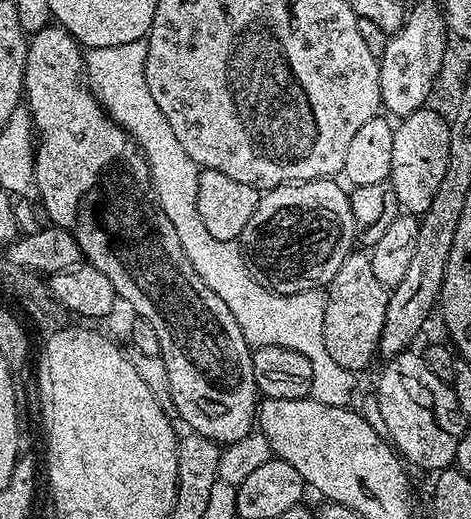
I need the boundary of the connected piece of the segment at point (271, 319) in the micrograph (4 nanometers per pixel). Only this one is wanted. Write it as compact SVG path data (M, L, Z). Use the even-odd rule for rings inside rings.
M144 39L130 41L126 45L91 48L84 56L86 82L108 116L136 140L136 146L148 162L156 201L166 217L170 217L170 225L174 225L190 265L194 265L198 277L202 277L202 281L206 281L206 285L210 285L210 289L214 289L222 301L226 301L249 347L285 347L294 349L294 353L302 353L302 357L310 361L312 370L311 398L322 405L348 407L357 376L342 369L342 365L338 365L338 361L334 361L326 350L324 295L319 290L279 295L258 285L244 263L239 242L218 241L218 237L210 237L210 229L206 229L196 204L196 162L186 153L186 149L182 149L182 145L178 145L178 137L174 137L170 121L166 121L162 109L154 105L154 97L150 97L150 85L146 85L147 56L148 45Z

